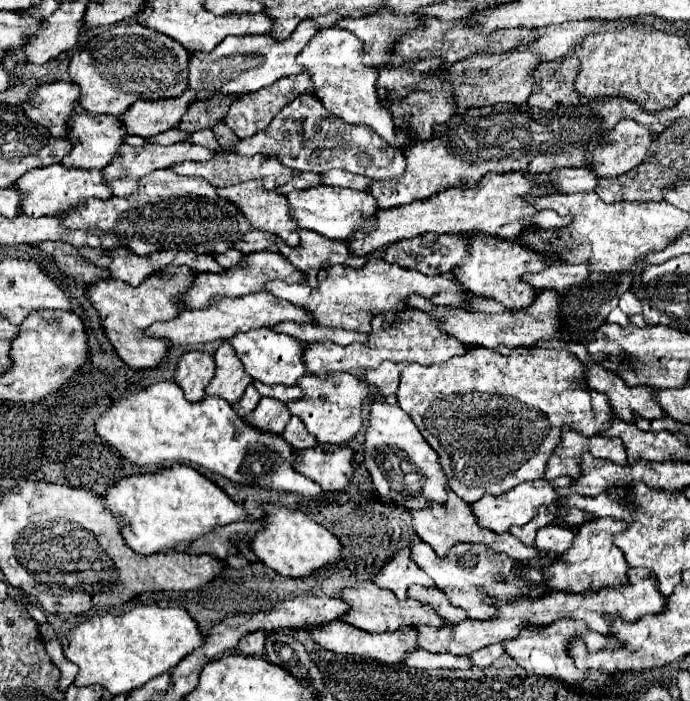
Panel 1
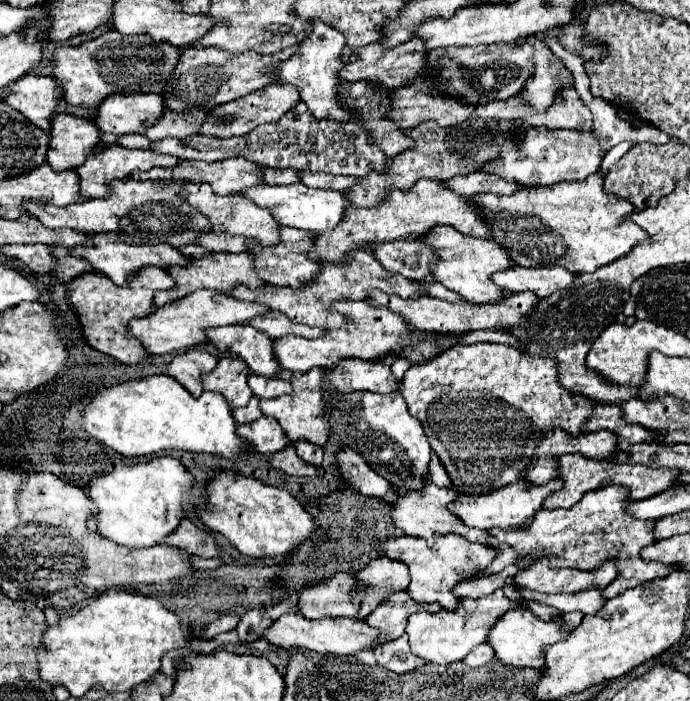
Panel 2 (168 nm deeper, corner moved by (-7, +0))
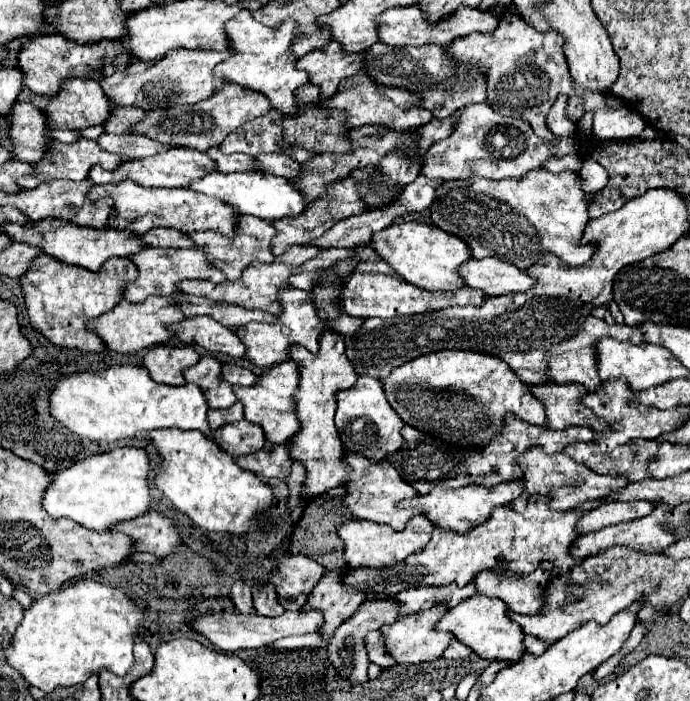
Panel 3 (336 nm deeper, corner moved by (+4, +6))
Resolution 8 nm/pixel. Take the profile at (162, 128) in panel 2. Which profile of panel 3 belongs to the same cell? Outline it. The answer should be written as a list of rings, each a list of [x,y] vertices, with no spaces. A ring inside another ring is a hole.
[[[119,106],[117,110],[113,110],[109,122],[103,128],[109,134],[127,134],[145,116],[147,116],[147,110],[143,110],[143,108],[137,108],[137,106]]]

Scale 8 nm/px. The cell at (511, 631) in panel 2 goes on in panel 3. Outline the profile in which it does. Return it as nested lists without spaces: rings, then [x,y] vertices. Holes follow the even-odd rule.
[[[475,594],[473,598],[463,600],[459,606],[451,608],[445,618],[437,624],[439,630],[449,630],[455,634],[455,638],[463,644],[467,644],[475,654],[479,654],[485,660],[507,660],[507,662],[519,662],[525,656],[525,632],[517,622],[513,622],[507,616],[507,606],[499,598],[489,598]]]

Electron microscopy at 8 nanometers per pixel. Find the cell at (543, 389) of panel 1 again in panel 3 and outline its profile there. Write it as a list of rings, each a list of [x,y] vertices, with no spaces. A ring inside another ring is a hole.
[[[441,350],[399,366],[383,380],[383,390],[395,412],[413,428],[447,436],[451,444],[481,450],[505,426],[505,414],[515,414],[531,424],[545,426],[543,402],[497,356],[473,350]]]

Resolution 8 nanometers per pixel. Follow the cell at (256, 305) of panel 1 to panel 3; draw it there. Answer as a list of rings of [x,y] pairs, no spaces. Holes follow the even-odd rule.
[[[153,296],[139,304],[121,300],[113,310],[109,310],[109,312],[101,314],[97,320],[93,320],[93,324],[89,324],[89,328],[101,336],[101,340],[107,344],[109,350],[133,354],[143,348],[169,342],[175,336],[169,330],[169,326],[173,322],[181,322],[181,320],[185,320],[185,314],[181,312],[181,308],[177,306],[177,302],[171,296]]]

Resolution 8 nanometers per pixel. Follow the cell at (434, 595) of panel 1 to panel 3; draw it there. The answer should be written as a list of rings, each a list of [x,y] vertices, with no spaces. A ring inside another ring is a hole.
[[[373,598],[373,600],[365,600],[357,612],[347,618],[333,634],[331,644],[327,648],[329,652],[329,660],[335,666],[335,670],[345,676],[351,678],[355,682],[365,682],[367,680],[367,666],[369,666],[369,658],[367,658],[367,650],[365,650],[365,636],[371,630],[381,630],[387,624],[393,624],[399,620],[399,610],[401,610],[401,602],[395,598]]]

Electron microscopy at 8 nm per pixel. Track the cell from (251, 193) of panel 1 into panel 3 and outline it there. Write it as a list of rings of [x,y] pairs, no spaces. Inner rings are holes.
[[[121,180],[117,184],[107,186],[95,186],[89,190],[89,200],[97,200],[101,196],[111,196],[115,200],[115,214],[111,216],[113,228],[129,228],[135,234],[145,234],[151,228],[157,226],[171,226],[185,232],[197,232],[197,230],[215,230],[225,234],[227,238],[237,236],[239,228],[239,216],[237,210],[225,202],[219,202],[219,198],[199,194],[189,188],[145,188],[139,186],[133,180]]]

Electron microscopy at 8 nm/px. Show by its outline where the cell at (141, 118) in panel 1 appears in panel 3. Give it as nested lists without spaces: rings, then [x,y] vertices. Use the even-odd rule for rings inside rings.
[[[73,78],[61,94],[53,96],[45,114],[51,128],[85,130],[89,126],[103,126],[111,110],[113,102],[105,96],[97,80]]]

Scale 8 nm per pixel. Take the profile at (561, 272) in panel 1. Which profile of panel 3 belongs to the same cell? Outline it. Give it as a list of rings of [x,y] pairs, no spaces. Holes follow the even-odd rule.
[[[499,258],[469,260],[461,266],[461,276],[467,286],[479,288],[487,296],[525,292],[535,284],[535,278],[531,278],[525,270],[519,270],[509,262],[501,262]]]

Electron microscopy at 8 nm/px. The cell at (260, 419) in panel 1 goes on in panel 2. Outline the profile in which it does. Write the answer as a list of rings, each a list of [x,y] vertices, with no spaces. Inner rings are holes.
[[[266,416],[250,424],[238,426],[236,434],[244,438],[244,442],[258,454],[274,454],[288,444],[288,438],[282,432],[280,424],[274,418],[266,418]]]

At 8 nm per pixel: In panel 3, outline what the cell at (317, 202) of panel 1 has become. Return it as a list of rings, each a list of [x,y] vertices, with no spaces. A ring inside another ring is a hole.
[[[215,172],[193,182],[193,186],[189,188],[231,204],[239,214],[251,214],[267,222],[275,222],[279,218],[295,218],[303,214],[307,208],[307,200],[299,188],[295,188],[287,178],[277,178],[265,172],[235,172],[235,174]]]

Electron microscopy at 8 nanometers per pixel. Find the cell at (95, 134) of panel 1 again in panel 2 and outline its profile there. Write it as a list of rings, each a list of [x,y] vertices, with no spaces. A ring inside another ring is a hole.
[[[56,112],[56,116],[52,116],[46,162],[58,172],[78,168],[88,152],[98,144],[98,134],[100,130],[92,120]]]

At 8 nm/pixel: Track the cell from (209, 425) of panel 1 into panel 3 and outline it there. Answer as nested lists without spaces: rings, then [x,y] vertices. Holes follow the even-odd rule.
[[[113,366],[109,370],[81,372],[63,378],[51,394],[51,414],[73,434],[89,440],[115,442],[117,438],[133,438],[159,428],[199,430],[209,436],[207,400],[193,384],[169,386],[157,384],[143,366]]]

